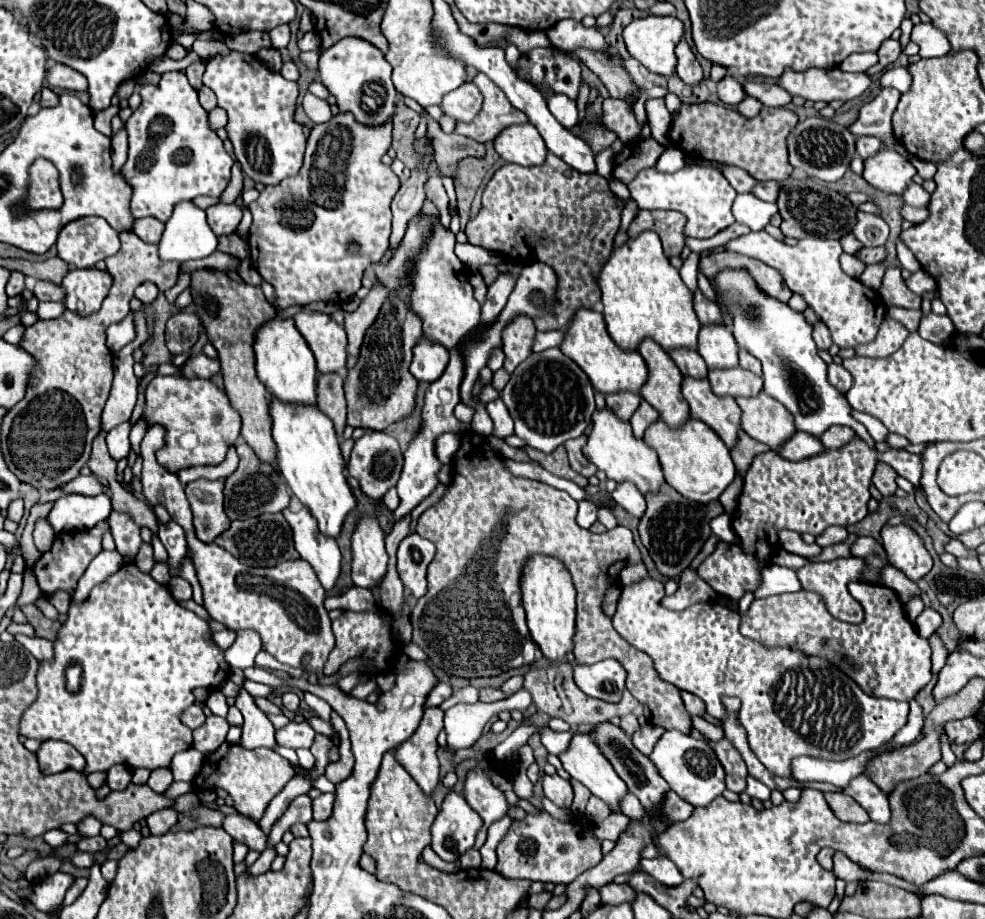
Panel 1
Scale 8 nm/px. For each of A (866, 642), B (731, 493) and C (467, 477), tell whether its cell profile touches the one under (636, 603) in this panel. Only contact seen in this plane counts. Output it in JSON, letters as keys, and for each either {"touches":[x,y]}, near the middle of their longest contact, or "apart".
{"A":{"touches":[776,647]},"B":"apart","C":{"touches":[643,652]}}

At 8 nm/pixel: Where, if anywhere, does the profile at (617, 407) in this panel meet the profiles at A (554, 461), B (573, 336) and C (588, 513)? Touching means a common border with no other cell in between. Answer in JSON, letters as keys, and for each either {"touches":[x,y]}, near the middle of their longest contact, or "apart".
{"A":"apart","B":{"touches":[624,391]},"C":"apart"}

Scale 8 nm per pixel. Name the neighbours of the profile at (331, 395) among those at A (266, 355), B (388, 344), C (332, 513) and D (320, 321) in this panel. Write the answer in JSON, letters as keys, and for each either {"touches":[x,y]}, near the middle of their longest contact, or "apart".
{"A":{"touches":[316,389]},"B":{"touches":[345,398]},"C":{"touches":[331,421]},"D":{"touches":[332,372]}}

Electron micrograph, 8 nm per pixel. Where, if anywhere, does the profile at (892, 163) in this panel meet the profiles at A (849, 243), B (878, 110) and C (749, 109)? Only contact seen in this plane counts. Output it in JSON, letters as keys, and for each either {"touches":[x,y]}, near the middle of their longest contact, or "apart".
{"A":"apart","B":{"touches":[897,152]},"C":"apart"}

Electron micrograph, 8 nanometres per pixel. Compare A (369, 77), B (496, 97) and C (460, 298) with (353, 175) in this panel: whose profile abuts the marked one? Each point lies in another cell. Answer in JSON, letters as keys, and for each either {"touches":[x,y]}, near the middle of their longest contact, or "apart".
{"A":{"touches":[363,121]},"B":"apart","C":{"touches":[372,262]}}

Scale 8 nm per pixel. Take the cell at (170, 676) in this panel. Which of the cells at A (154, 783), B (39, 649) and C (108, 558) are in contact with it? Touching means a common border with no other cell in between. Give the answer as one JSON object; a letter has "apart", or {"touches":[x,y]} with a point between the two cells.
{"A":{"touches":[159,767]},"B":{"touches":[53,657]},"C":{"touches":[97,584]}}

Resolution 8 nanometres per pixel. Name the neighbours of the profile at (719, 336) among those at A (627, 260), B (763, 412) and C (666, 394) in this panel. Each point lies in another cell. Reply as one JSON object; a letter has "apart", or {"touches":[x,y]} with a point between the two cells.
{"A":{"touches":[697,337]},"B":"apart","C":"apart"}

